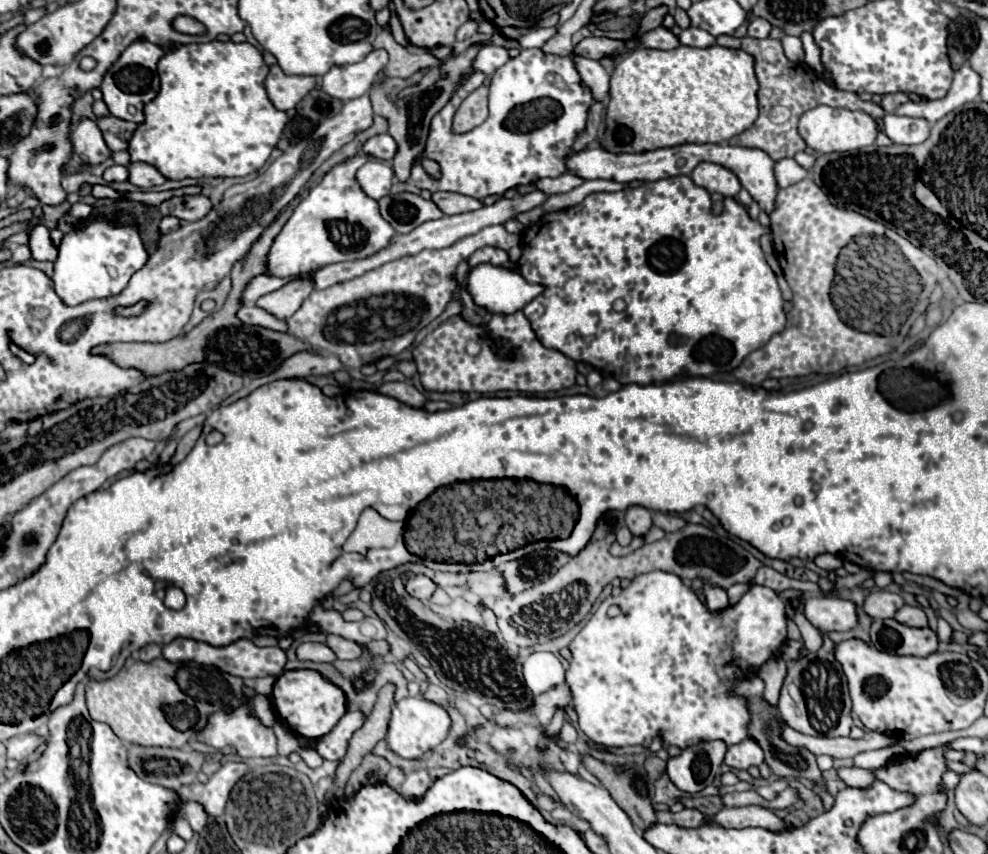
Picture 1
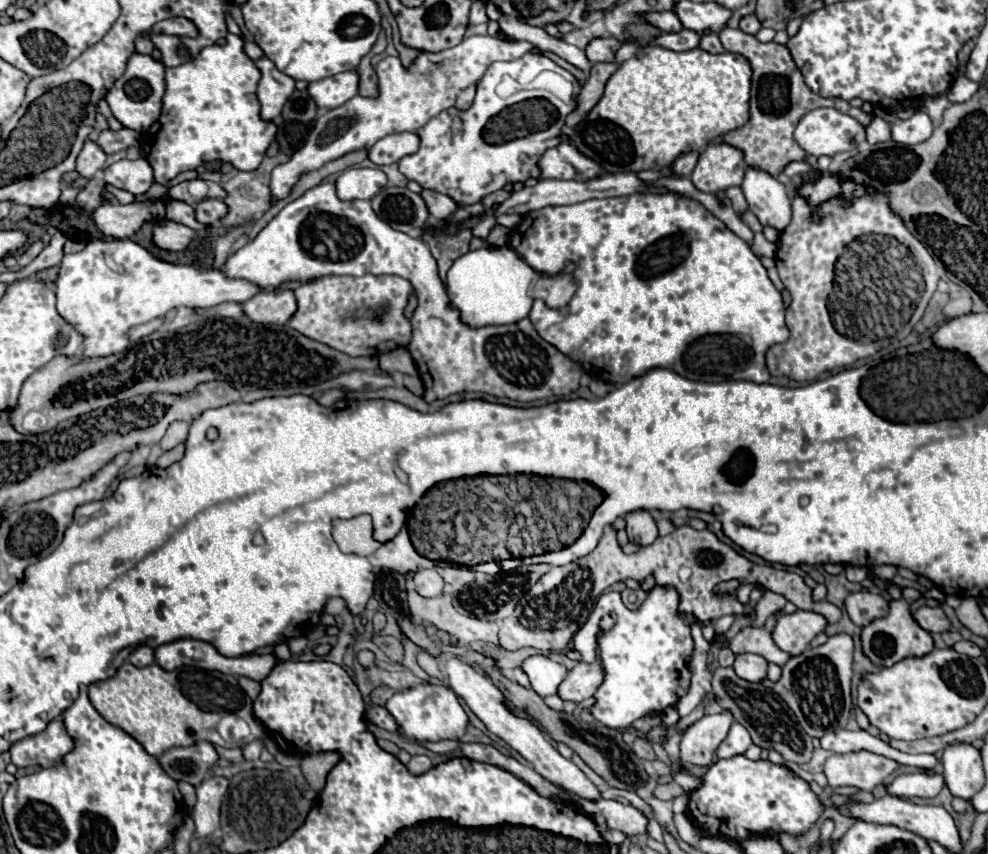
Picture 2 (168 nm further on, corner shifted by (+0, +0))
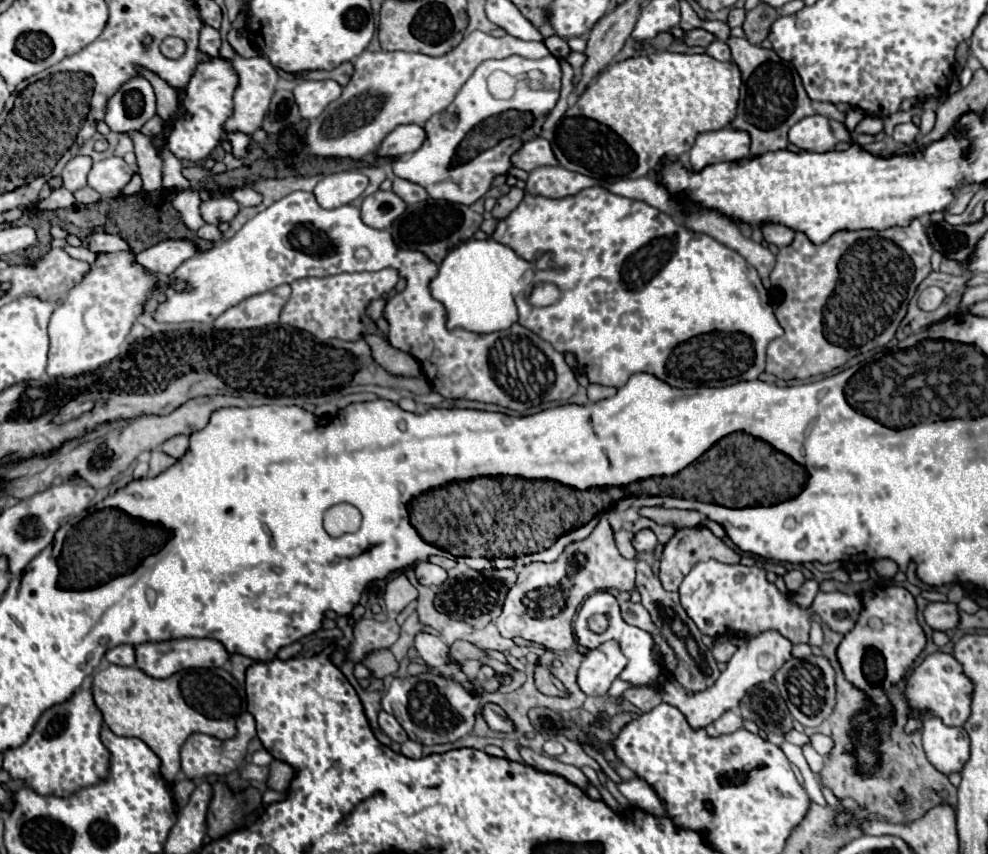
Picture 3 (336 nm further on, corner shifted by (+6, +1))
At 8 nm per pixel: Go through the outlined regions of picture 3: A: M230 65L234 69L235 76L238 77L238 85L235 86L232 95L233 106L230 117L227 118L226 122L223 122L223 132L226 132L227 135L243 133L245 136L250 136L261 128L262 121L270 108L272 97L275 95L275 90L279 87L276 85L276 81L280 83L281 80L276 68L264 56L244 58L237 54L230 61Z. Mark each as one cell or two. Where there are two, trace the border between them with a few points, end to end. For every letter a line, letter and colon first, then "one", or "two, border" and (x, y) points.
A: one

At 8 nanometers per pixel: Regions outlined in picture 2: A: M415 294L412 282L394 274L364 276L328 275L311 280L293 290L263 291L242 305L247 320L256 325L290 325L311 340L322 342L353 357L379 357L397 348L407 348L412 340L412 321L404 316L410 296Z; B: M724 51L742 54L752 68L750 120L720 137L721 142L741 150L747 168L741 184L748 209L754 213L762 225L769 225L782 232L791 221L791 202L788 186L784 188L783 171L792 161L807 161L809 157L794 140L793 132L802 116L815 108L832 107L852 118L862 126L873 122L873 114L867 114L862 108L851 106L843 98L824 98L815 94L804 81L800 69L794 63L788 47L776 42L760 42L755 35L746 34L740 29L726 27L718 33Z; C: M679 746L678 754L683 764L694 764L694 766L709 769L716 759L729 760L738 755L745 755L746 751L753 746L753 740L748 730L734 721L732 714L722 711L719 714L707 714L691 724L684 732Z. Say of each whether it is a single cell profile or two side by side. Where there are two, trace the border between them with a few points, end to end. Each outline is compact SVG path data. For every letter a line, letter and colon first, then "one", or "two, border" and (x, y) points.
A: two, border (295, 291), (296, 309), (287, 321), (287, 324)
B: two, border (747, 166), (759, 167), (783, 180)
C: two, border (733, 720), (727, 735), (715, 752), (717, 758)

